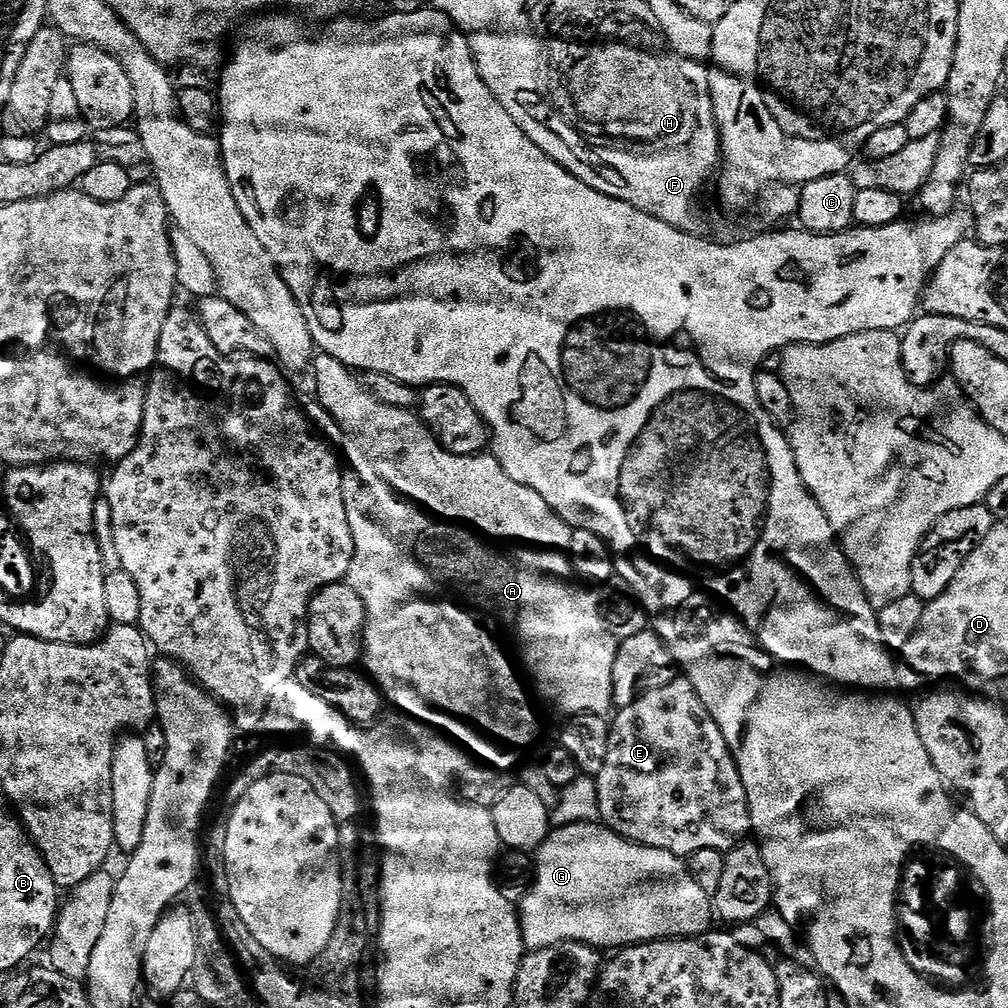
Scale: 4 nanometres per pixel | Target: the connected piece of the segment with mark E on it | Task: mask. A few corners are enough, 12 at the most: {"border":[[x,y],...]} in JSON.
{"border":[[687,678],[611,717],[600,820],[681,858],[752,832]]}

